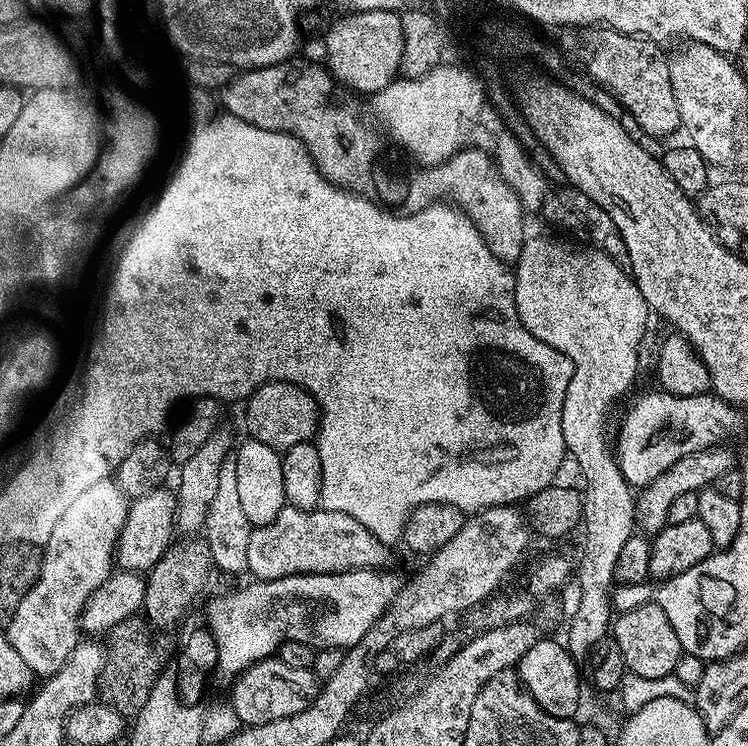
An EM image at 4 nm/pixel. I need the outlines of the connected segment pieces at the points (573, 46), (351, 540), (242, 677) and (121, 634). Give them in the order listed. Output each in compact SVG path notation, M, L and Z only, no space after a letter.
M576 26L565 38L563 47L573 52L578 59L584 63L584 68L589 72L591 79L595 83L603 86L607 92L611 92L620 104L621 109L629 112L638 118L639 125L643 126L647 133L656 137L668 138L671 132L680 132L682 125L678 114L678 98L674 96L674 86L670 80L669 57L664 56L664 52L659 43L649 40L643 36L630 36L627 32L618 32L614 28L607 26Z
M285 506L273 524L256 528L250 538L248 572L257 581L282 580L287 576L334 574L354 568L380 570L385 567L384 545L362 522L341 512L306 510Z
M269 658L259 660L245 672L241 672L231 688L230 703L234 713L240 719L241 725L251 726L274 722L278 718L290 718L309 708L318 695L318 677L315 671L294 670L278 658Z
M143 619L124 620L117 628L112 629L112 645L107 645L106 648L108 661L100 674L98 696L103 703L118 710L126 718L135 717L142 706L146 706L146 698L150 698L150 690L162 671L160 656L152 645L152 636L148 631L149 625Z

